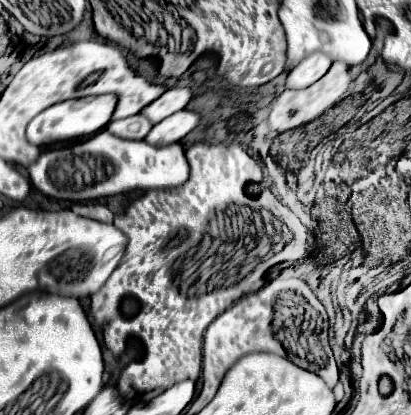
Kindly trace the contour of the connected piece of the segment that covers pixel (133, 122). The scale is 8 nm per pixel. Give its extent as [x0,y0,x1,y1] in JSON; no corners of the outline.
[107,114,153,140]

